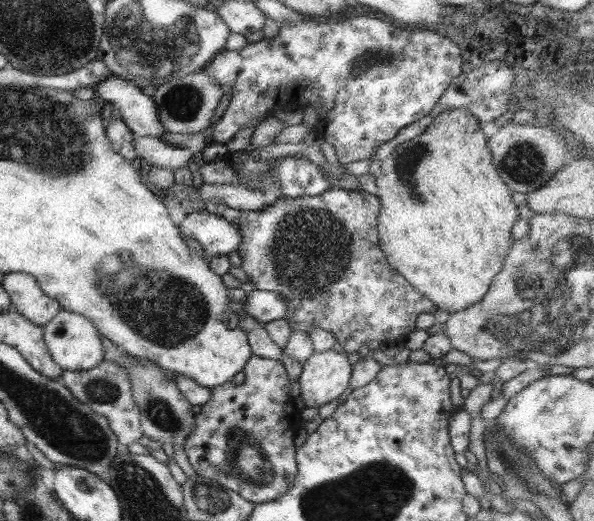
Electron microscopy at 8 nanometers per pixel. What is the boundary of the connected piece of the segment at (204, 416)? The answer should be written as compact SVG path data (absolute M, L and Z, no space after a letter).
M251 355L243 373L244 381L238 385L228 380L209 388L209 400L193 415L192 431L181 446L196 475L213 480L254 505L276 500L292 487L297 473L294 439L303 425L293 403L296 380L288 379L280 361Z

